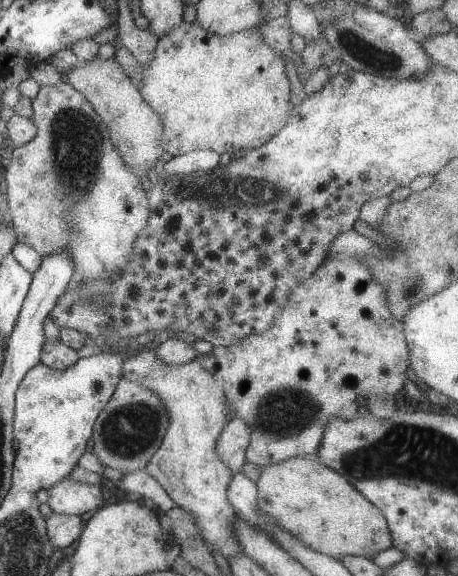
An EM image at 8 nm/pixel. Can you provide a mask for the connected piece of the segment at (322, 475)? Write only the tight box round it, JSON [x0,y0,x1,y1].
[256,456,392,560]

